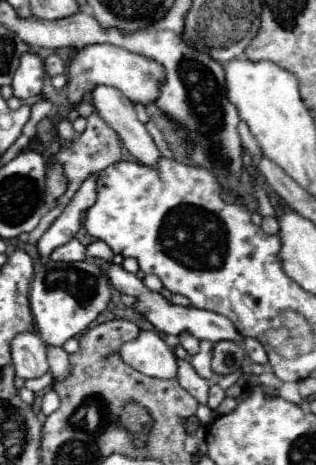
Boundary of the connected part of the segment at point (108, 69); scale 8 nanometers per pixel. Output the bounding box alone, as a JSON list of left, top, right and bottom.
[67,45,165,109]

